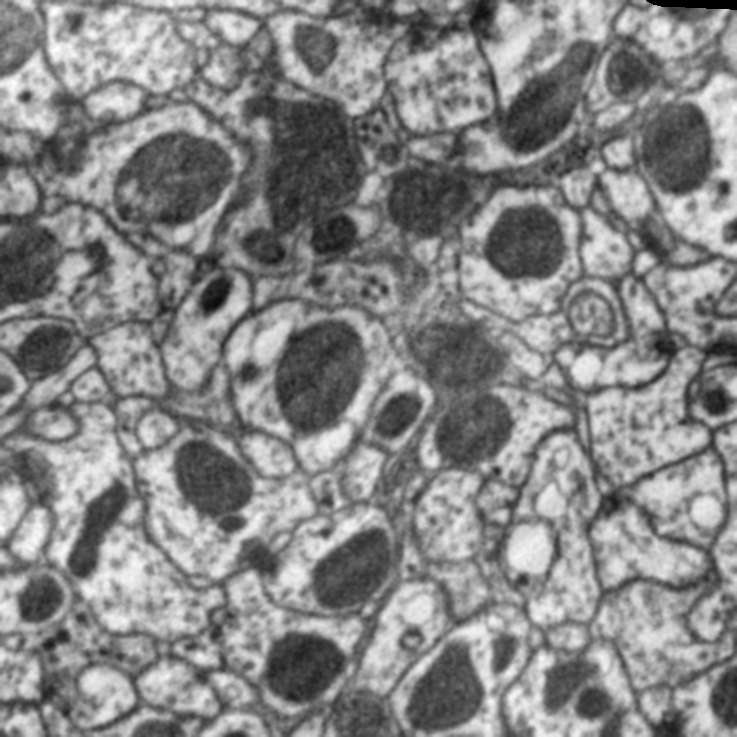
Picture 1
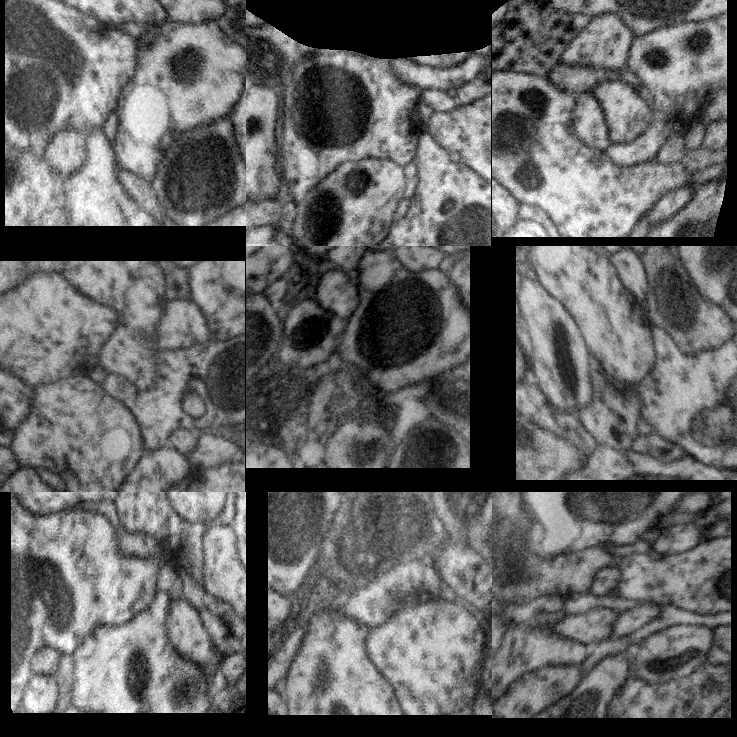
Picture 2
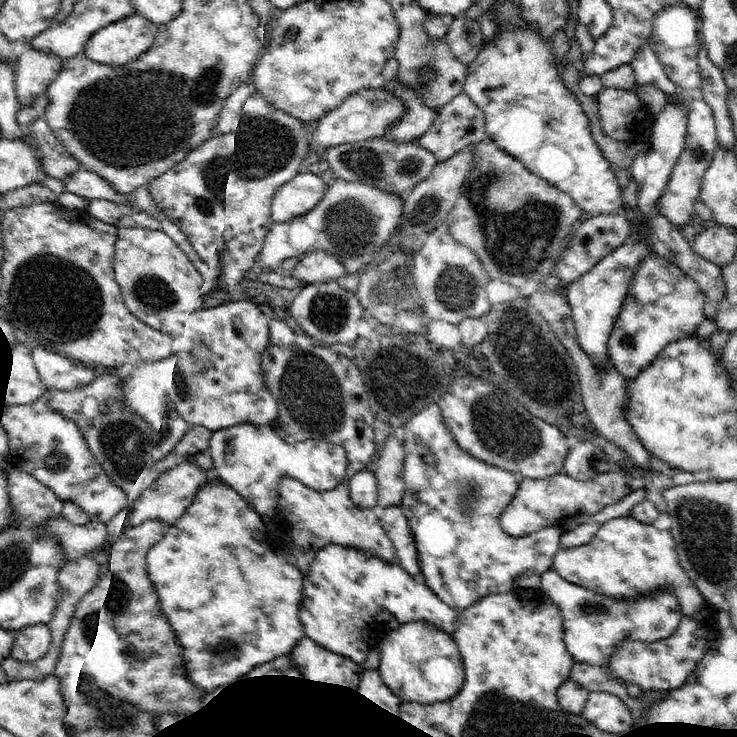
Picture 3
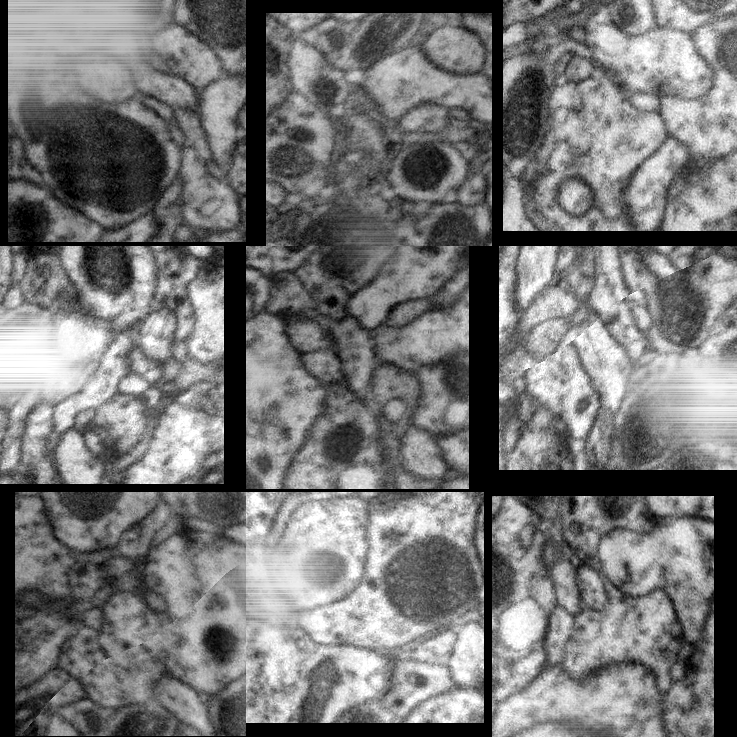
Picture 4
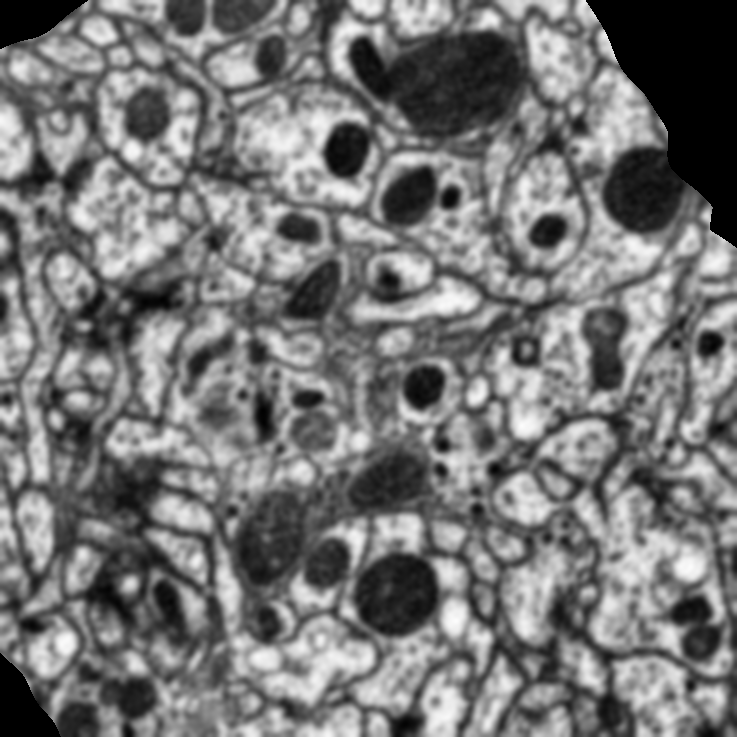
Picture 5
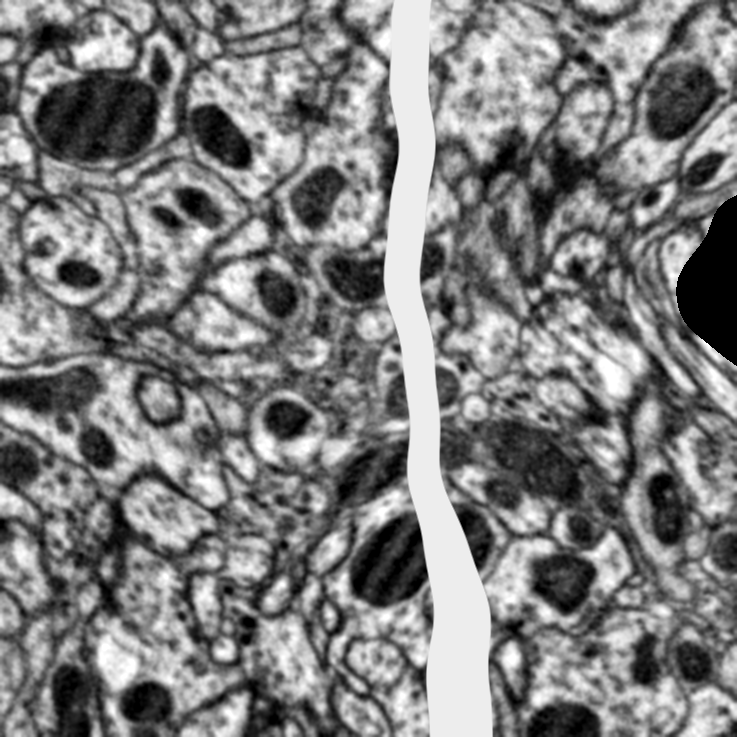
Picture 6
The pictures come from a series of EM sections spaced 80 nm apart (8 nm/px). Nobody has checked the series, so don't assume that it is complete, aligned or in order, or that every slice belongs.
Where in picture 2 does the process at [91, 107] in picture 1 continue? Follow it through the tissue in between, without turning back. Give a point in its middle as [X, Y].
[678, 539]

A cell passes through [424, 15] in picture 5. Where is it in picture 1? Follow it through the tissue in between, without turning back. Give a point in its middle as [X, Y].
[31, 538]

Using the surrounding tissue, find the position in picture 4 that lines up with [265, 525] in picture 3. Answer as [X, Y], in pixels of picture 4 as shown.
[697, 636]

